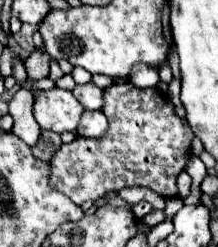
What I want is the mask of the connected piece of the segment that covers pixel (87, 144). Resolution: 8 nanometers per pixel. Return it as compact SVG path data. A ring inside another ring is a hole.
M128 81L114 83L104 89L104 115L108 117L108 133L98 139L84 139L76 137L72 143L62 145L50 159L50 185L56 191L70 197L76 205L84 201L94 201L104 197L106 193L116 193L124 187L148 187L156 191L160 197L178 197L176 179L188 165L188 147L194 139L192 129L184 119L174 113L174 105L170 103L168 95L160 93L158 89L140 89Z

